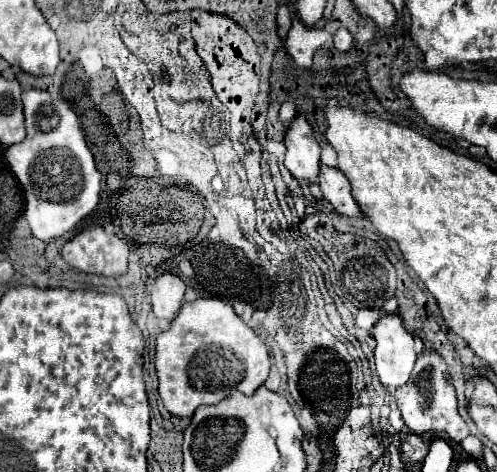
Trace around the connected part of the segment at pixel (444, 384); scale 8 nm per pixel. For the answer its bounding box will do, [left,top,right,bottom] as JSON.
[394,352,468,444]

